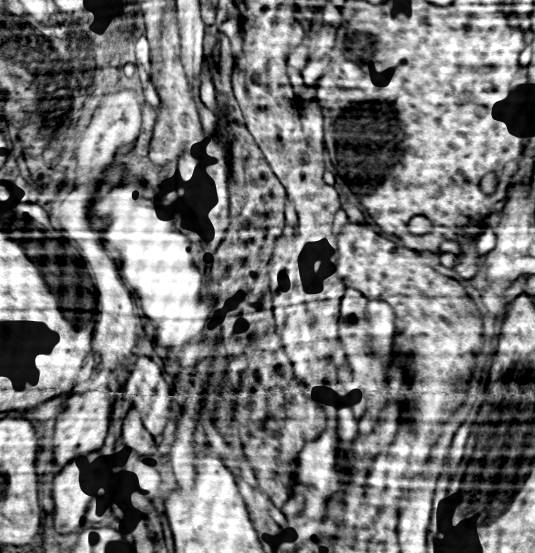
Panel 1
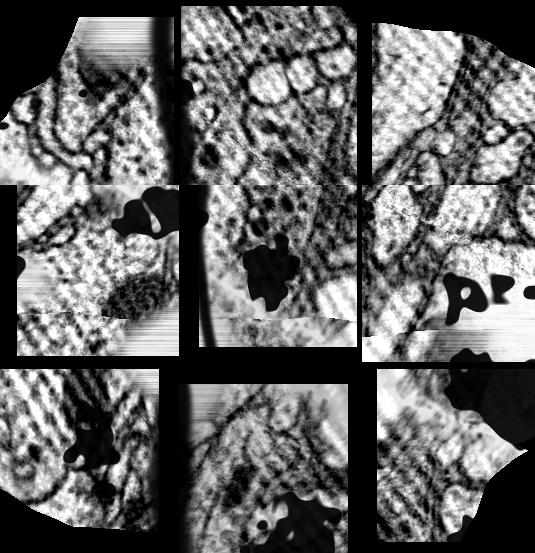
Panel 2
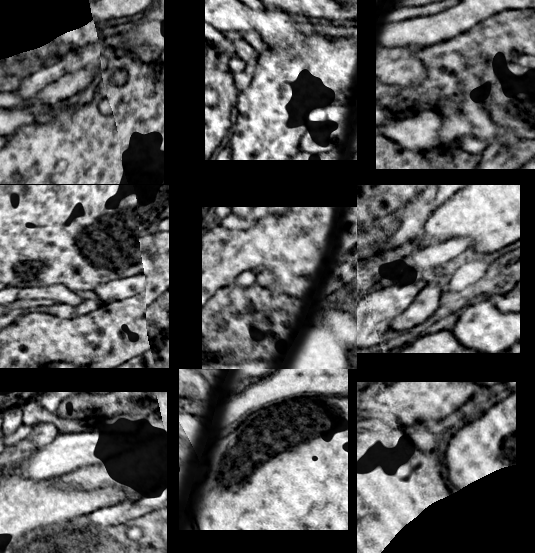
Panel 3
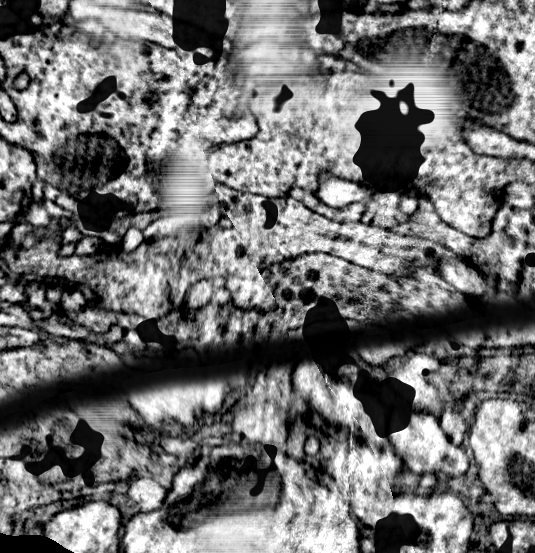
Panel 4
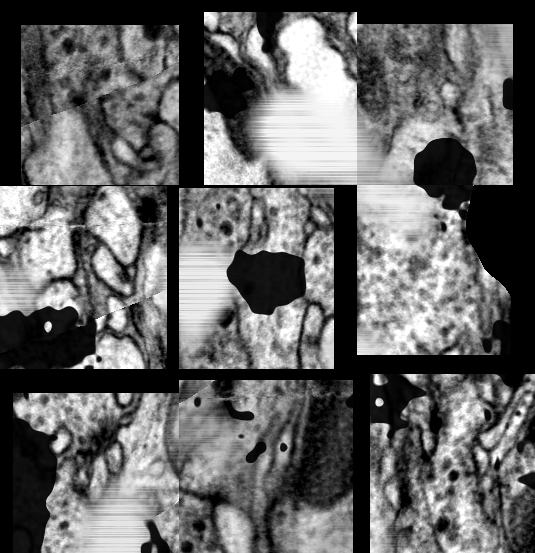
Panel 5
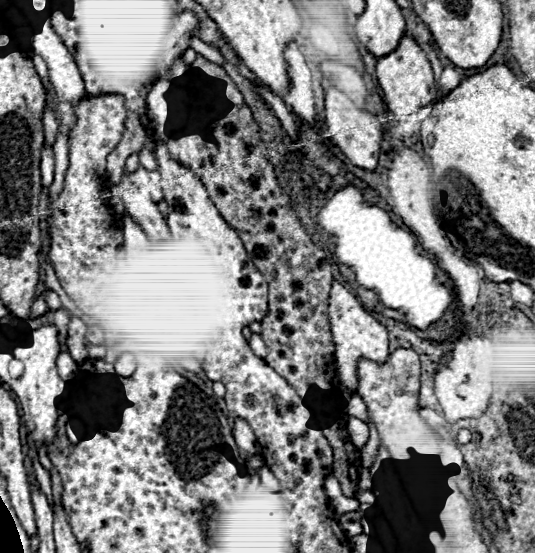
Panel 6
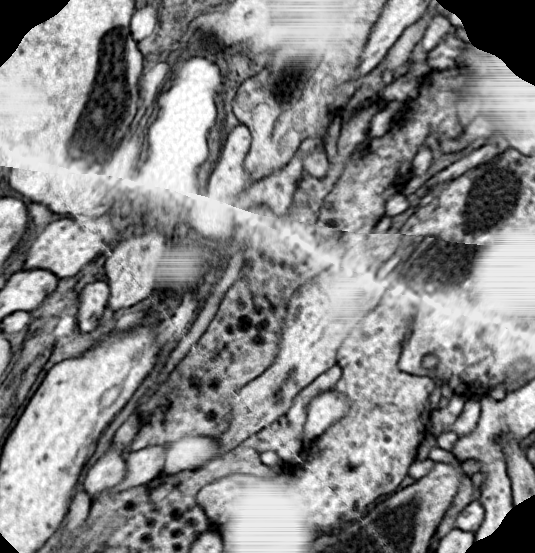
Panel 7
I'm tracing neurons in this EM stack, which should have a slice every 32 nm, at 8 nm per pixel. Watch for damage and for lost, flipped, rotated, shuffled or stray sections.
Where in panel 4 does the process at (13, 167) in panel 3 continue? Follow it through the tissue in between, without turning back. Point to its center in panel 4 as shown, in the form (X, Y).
(95, 129)

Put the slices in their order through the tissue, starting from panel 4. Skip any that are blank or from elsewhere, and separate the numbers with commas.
4, 7, 2, 5, 6, 1, 3

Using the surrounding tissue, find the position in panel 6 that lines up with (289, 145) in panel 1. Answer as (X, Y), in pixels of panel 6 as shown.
(267, 408)

